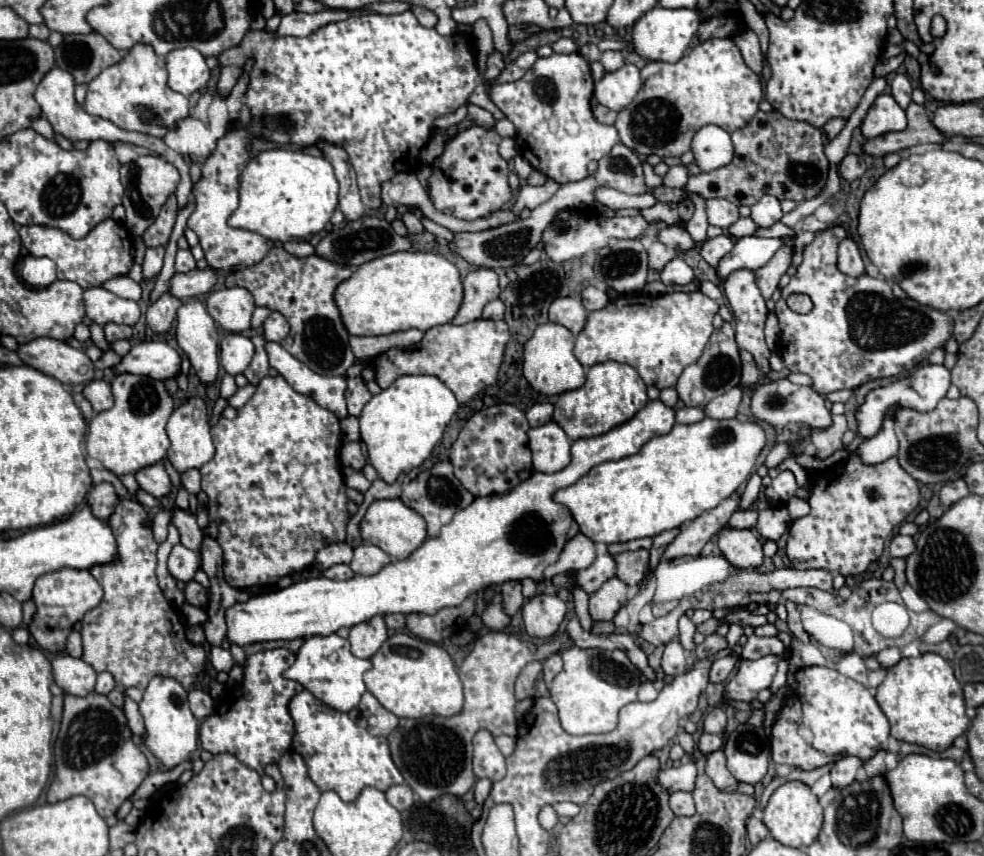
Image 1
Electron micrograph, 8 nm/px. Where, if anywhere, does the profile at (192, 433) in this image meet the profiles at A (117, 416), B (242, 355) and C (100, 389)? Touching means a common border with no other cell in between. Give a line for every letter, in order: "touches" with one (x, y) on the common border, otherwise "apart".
A: touches (166, 432)
B: apart
C: apart

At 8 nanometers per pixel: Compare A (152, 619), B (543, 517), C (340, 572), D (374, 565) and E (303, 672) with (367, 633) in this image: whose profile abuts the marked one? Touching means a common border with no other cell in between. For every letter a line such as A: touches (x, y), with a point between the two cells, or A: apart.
A: apart
B: touches (367, 620)
C: apart
D: apart
E: touches (354, 654)

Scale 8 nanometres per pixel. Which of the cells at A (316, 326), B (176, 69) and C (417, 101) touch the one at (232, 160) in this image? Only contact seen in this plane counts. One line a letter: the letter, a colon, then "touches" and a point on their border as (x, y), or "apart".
A: touches (250, 265)
B: apart
C: touches (248, 130)

